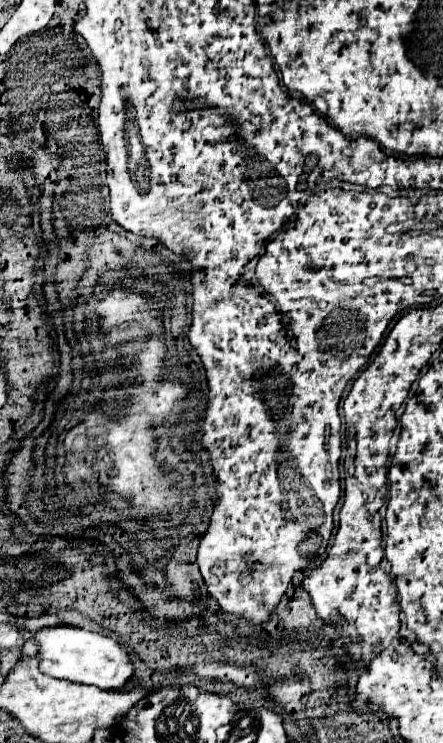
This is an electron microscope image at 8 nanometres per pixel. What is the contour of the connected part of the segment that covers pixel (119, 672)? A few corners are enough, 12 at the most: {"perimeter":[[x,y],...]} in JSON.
{"perimeter":[[62,626],[36,632],[40,670],[120,690],[134,664],[110,636]]}

